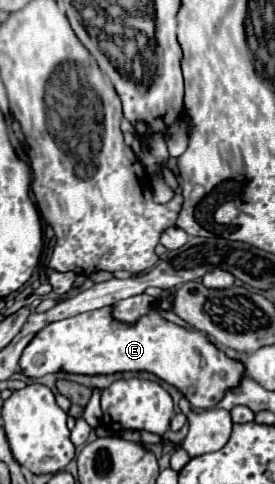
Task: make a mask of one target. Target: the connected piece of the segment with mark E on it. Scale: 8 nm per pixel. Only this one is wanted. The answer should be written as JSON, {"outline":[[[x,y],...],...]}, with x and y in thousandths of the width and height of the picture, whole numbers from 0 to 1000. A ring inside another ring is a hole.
{"outline":[[[396,632],[164,674],[84,723],[69,756],[105,781],[149,781],[207,764],[258,773],[549,769],[651,802],[695,839],[731,847],[775,843],[825,806],[869,798],[891,773],[891,752],[833,740],[760,707],[753,690],[607,665],[578,645],[549,645],[491,669],[455,669],[404,653]]]}

